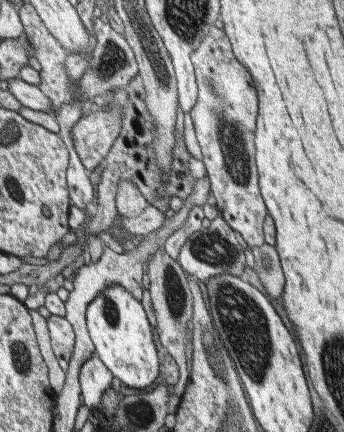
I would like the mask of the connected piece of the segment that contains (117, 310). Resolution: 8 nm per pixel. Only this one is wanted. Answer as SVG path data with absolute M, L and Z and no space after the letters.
M120 285L107 286L98 294L98 298L90 303L87 310L87 323L92 341L97 346L98 358L104 366L109 368L112 376L120 380L123 390L124 386L144 388L144 386L154 382L154 378L158 376L158 358L156 358L154 344L152 344L152 334L150 334L146 314L133 294L130 294L125 287Z

